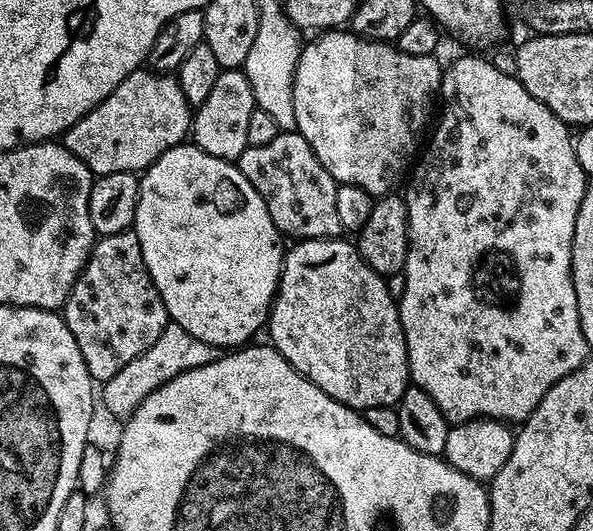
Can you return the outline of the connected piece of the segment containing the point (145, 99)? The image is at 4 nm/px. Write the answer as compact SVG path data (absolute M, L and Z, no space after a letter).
M147 67L133 70L96 109L90 109L80 121L62 134L61 144L77 155L81 163L91 168L92 174L104 177L117 171L138 174L147 169L165 151L184 144L192 132L193 107L188 104L179 86L178 76L156 73Z

